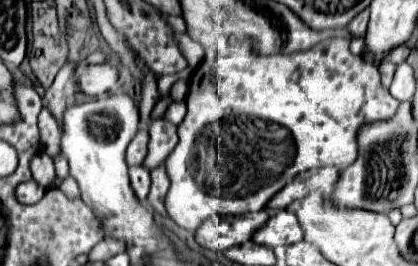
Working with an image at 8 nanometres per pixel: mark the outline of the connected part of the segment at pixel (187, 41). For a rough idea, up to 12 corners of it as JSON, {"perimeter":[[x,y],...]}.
{"perimeter":[[174,32],[188,66],[196,68],[204,60],[204,46],[186,32]]}

